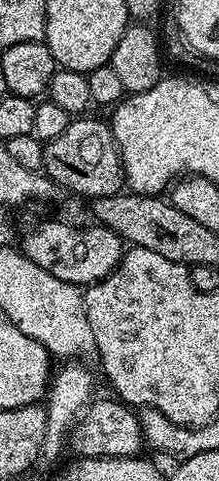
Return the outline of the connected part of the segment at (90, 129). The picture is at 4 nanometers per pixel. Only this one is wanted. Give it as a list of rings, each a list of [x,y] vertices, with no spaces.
[[[77,116],[70,121],[63,133],[55,140],[44,143],[44,173],[57,183],[58,187],[70,190],[73,194],[82,194],[86,200],[106,198],[122,193],[126,185],[125,169],[121,163],[121,153],[113,139],[113,128],[108,121],[100,122],[90,116]]]

